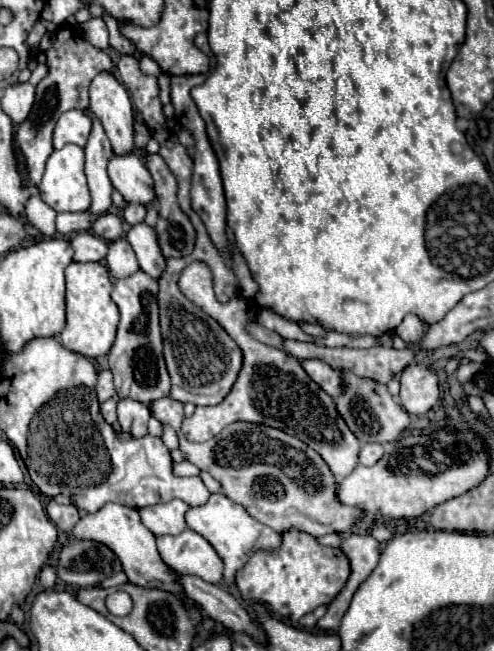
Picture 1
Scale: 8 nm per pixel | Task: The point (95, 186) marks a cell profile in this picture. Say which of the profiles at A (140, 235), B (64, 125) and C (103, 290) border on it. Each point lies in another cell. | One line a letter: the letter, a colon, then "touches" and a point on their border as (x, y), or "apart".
A: apart
B: touches (90, 128)
C: apart

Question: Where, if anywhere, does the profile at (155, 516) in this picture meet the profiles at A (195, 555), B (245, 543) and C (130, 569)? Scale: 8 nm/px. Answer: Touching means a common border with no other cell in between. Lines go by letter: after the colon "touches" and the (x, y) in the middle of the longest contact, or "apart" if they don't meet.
A: touches (172, 534)
B: touches (185, 518)
C: touches (144, 524)

